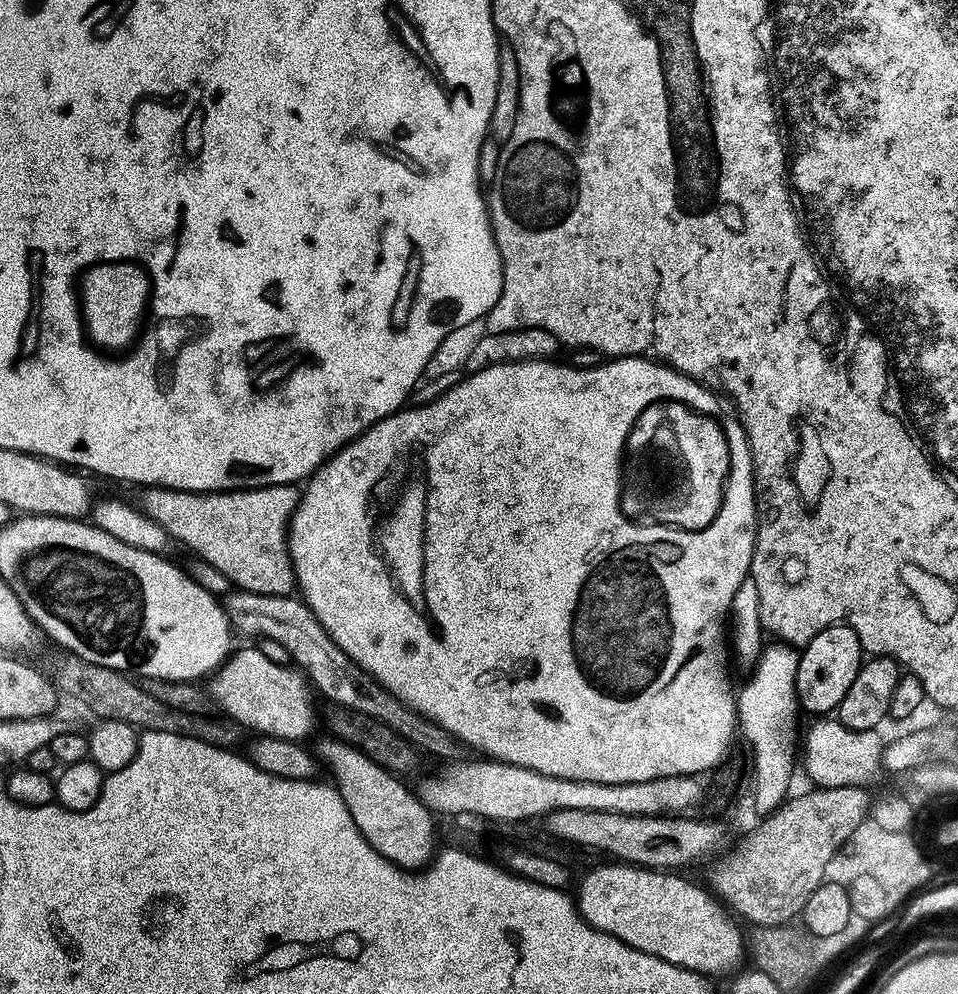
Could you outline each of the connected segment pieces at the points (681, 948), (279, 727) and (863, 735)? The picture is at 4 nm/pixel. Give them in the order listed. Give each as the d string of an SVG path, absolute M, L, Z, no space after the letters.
M623 862L608 863L610 864L600 864L597 868L590 869L581 878L580 889L574 892L574 903L580 917L590 927L617 936L622 942L638 950L649 952L666 962L679 964L681 968L689 968L708 978L720 976L723 972L732 974L741 967L739 964L743 962L744 956L746 960L746 936L740 933L739 926L731 920L733 917L726 911L725 905L707 887L699 888L694 881L678 876L682 874L672 870L653 870Z
M239 648L229 655L210 680L210 693L219 711L261 736L303 741L303 736L310 735L316 724L316 708L312 705L314 692L305 673L271 660L256 648Z
M820 718L802 736L804 772L820 788L859 788L879 773L884 758L884 743L873 730L850 730L836 718Z

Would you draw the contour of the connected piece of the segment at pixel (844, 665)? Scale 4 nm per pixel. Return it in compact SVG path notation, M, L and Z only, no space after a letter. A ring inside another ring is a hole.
M843 622L831 624L828 628L823 628L821 632L817 632L816 637L803 645L802 651L799 653L800 661L798 662L796 676L796 699L799 701L799 707L805 712L820 712L816 714L828 714L831 710L839 709L842 698L846 698L846 690L850 690L850 682L854 682L854 678L858 674L862 663L862 649L860 647L860 639L858 634L848 624Z

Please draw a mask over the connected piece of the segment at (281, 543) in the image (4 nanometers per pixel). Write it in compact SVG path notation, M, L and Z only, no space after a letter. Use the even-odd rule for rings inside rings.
M271 484L265 488L241 488L239 490L225 490L222 492L179 492L176 488L157 488L148 486L138 501L139 507L154 522L158 523L173 541L178 540L185 544L192 552L197 552L212 568L217 568L226 579L229 580L241 592L253 592L258 595L268 596L292 596L296 588L296 571L292 568L292 558L288 553L288 523L292 521L294 510L300 501L301 489L296 484Z

